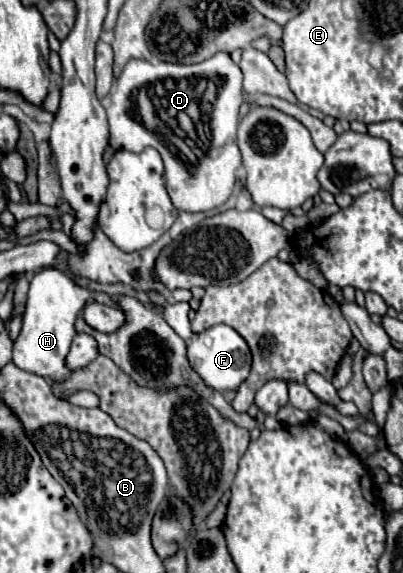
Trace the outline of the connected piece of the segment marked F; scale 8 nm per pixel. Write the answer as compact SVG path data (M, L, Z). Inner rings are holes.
M215 325L203 333L195 333L187 343L187 355L191 367L203 377L203 381L217 391L235 391L247 379L251 371L251 349L247 341L229 325Z

